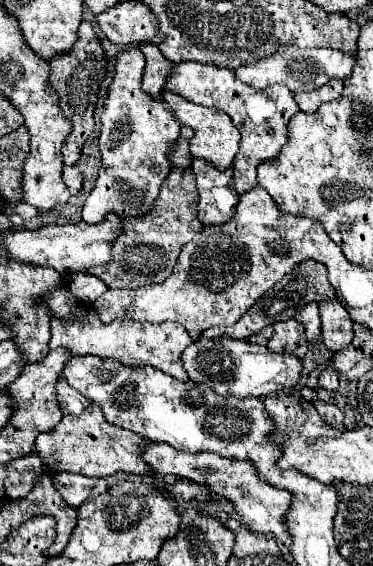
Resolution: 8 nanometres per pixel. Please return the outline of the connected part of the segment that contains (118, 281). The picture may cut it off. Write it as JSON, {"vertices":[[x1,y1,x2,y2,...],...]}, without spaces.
{"vertices":[[173,168,167,180,161,186,159,196,155,198,151,210,143,216,129,218,125,222,123,234,117,238,113,246,113,262,107,266,95,266,95,270,87,270,107,282,109,288,141,288,145,284,163,282,181,252,181,248,193,240,193,236,203,228,195,218,195,202,197,202,195,174,191,168]]}

